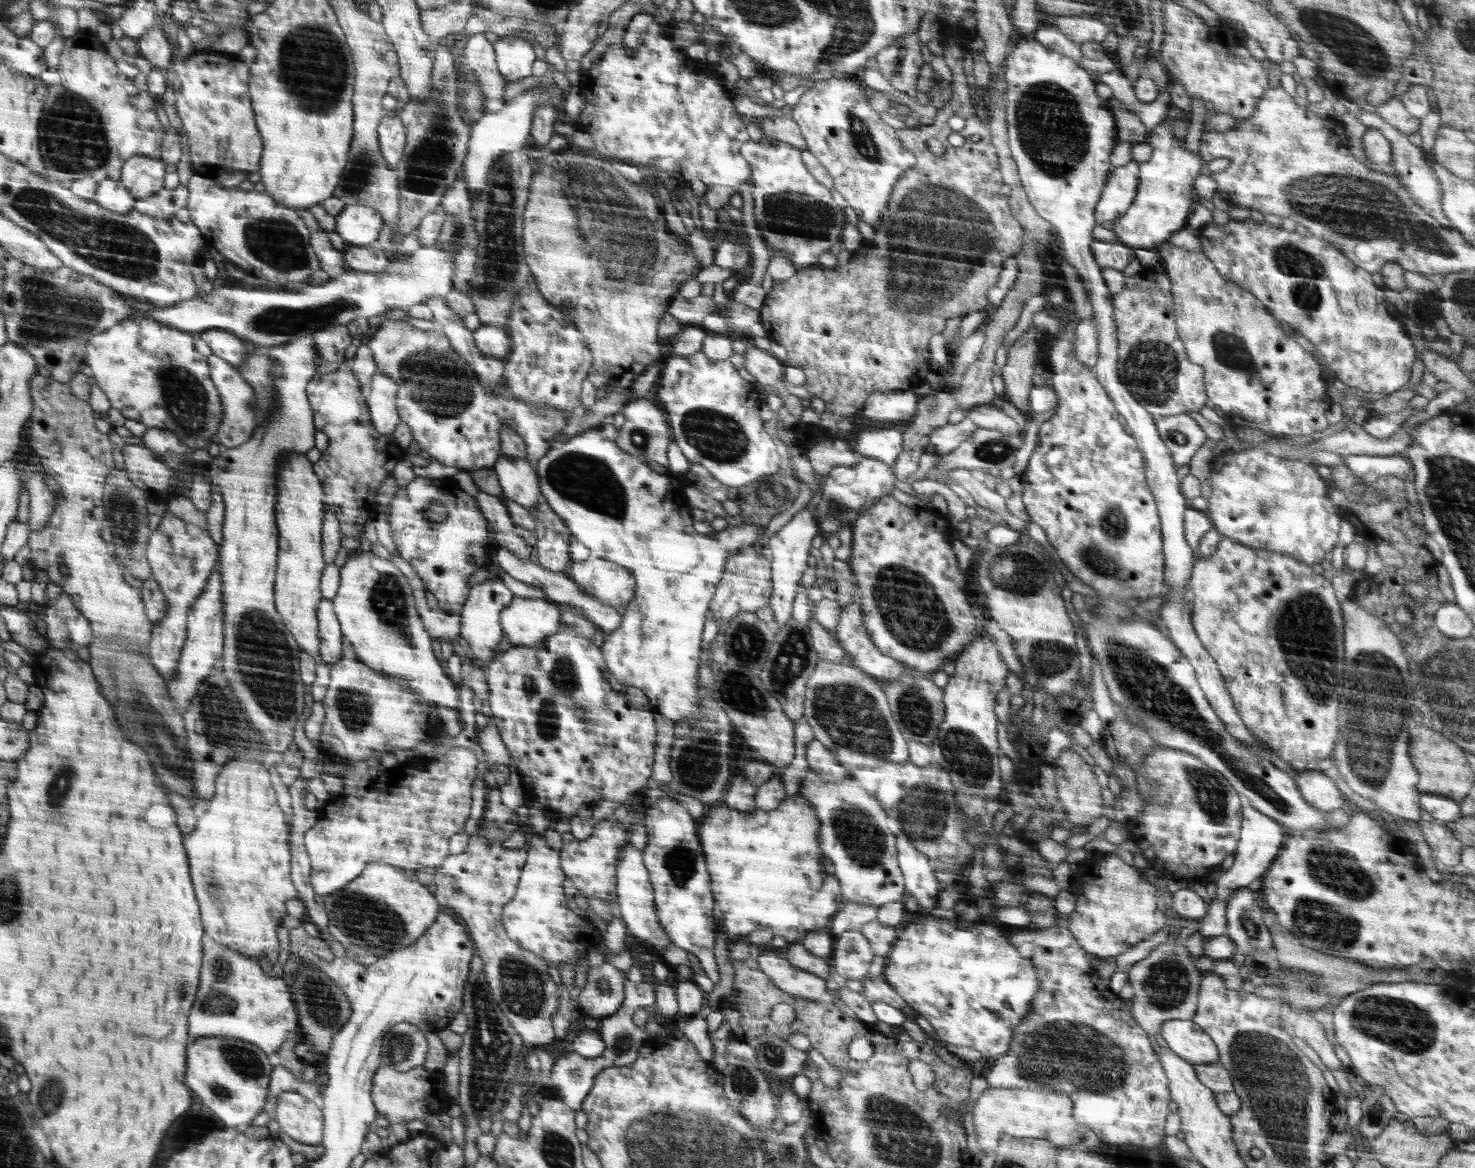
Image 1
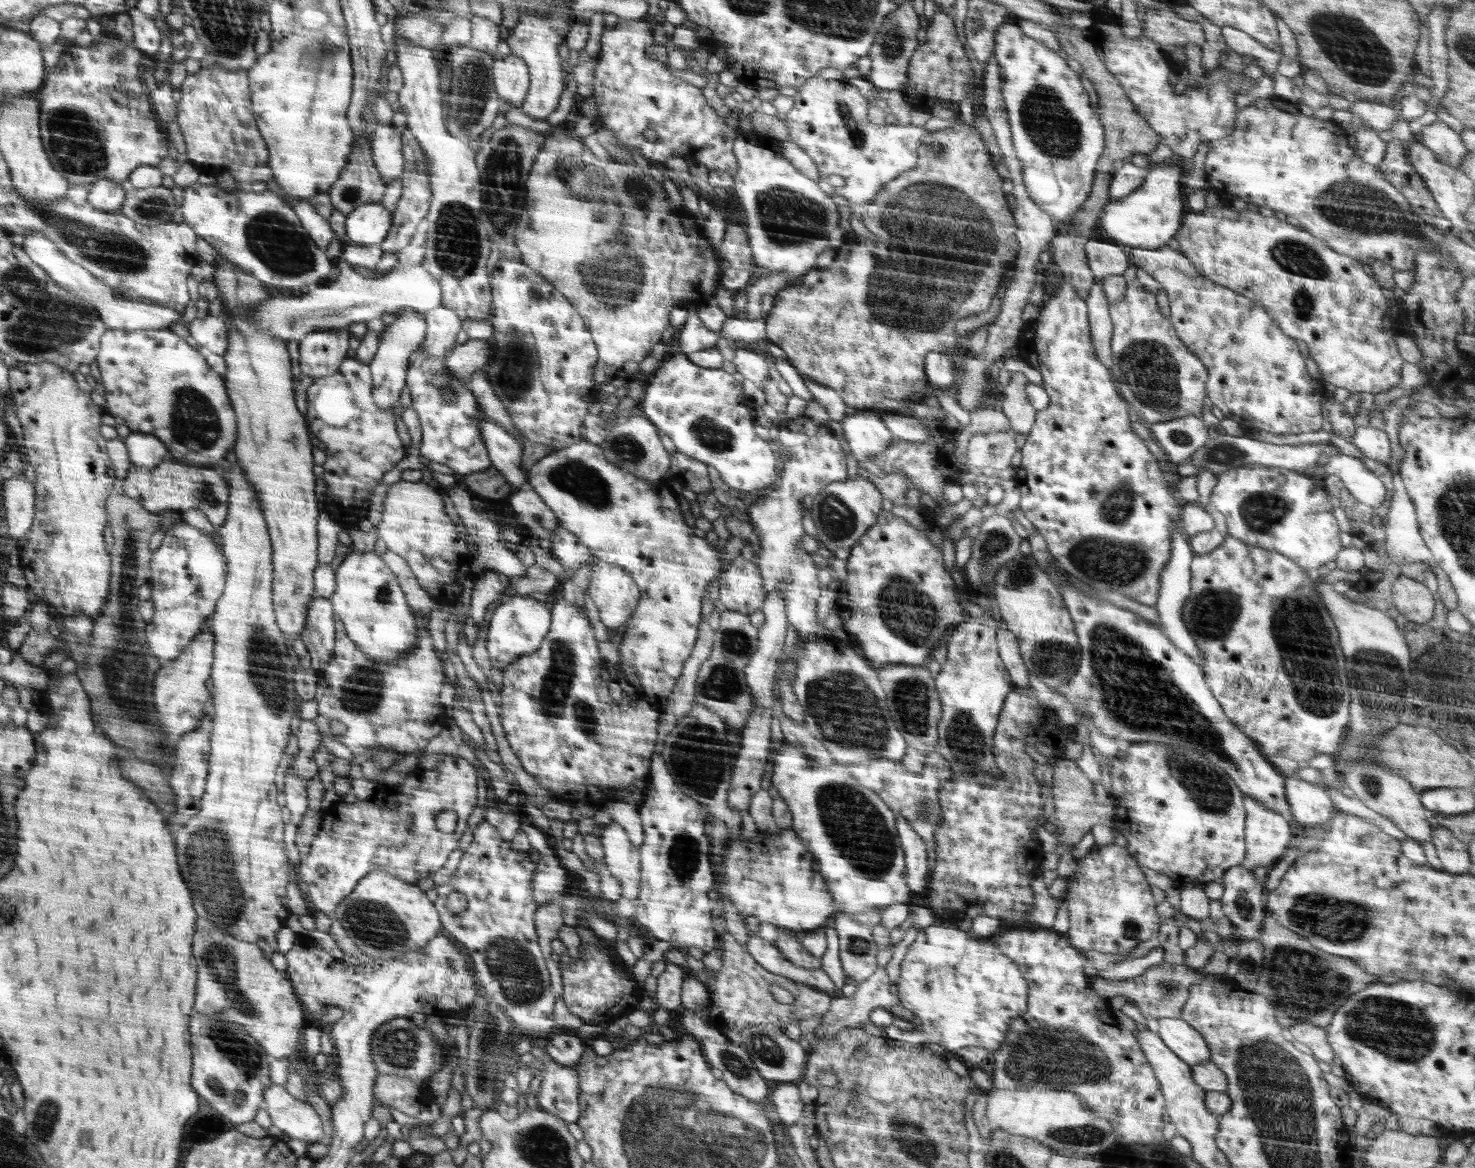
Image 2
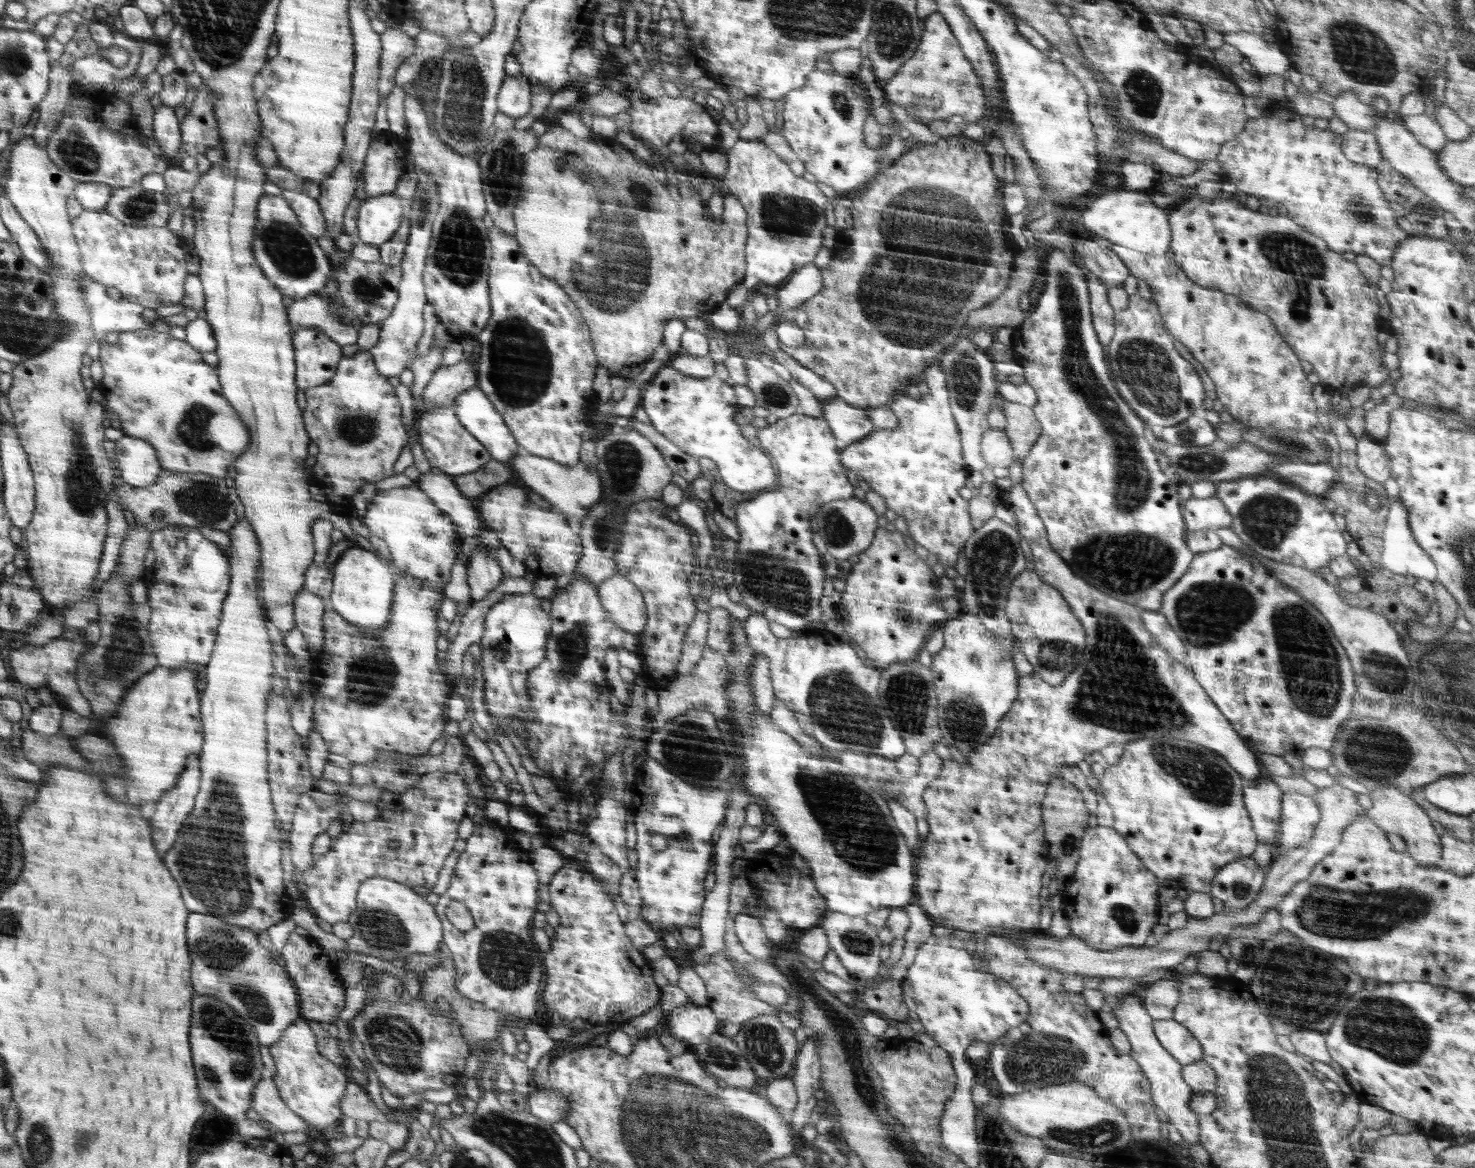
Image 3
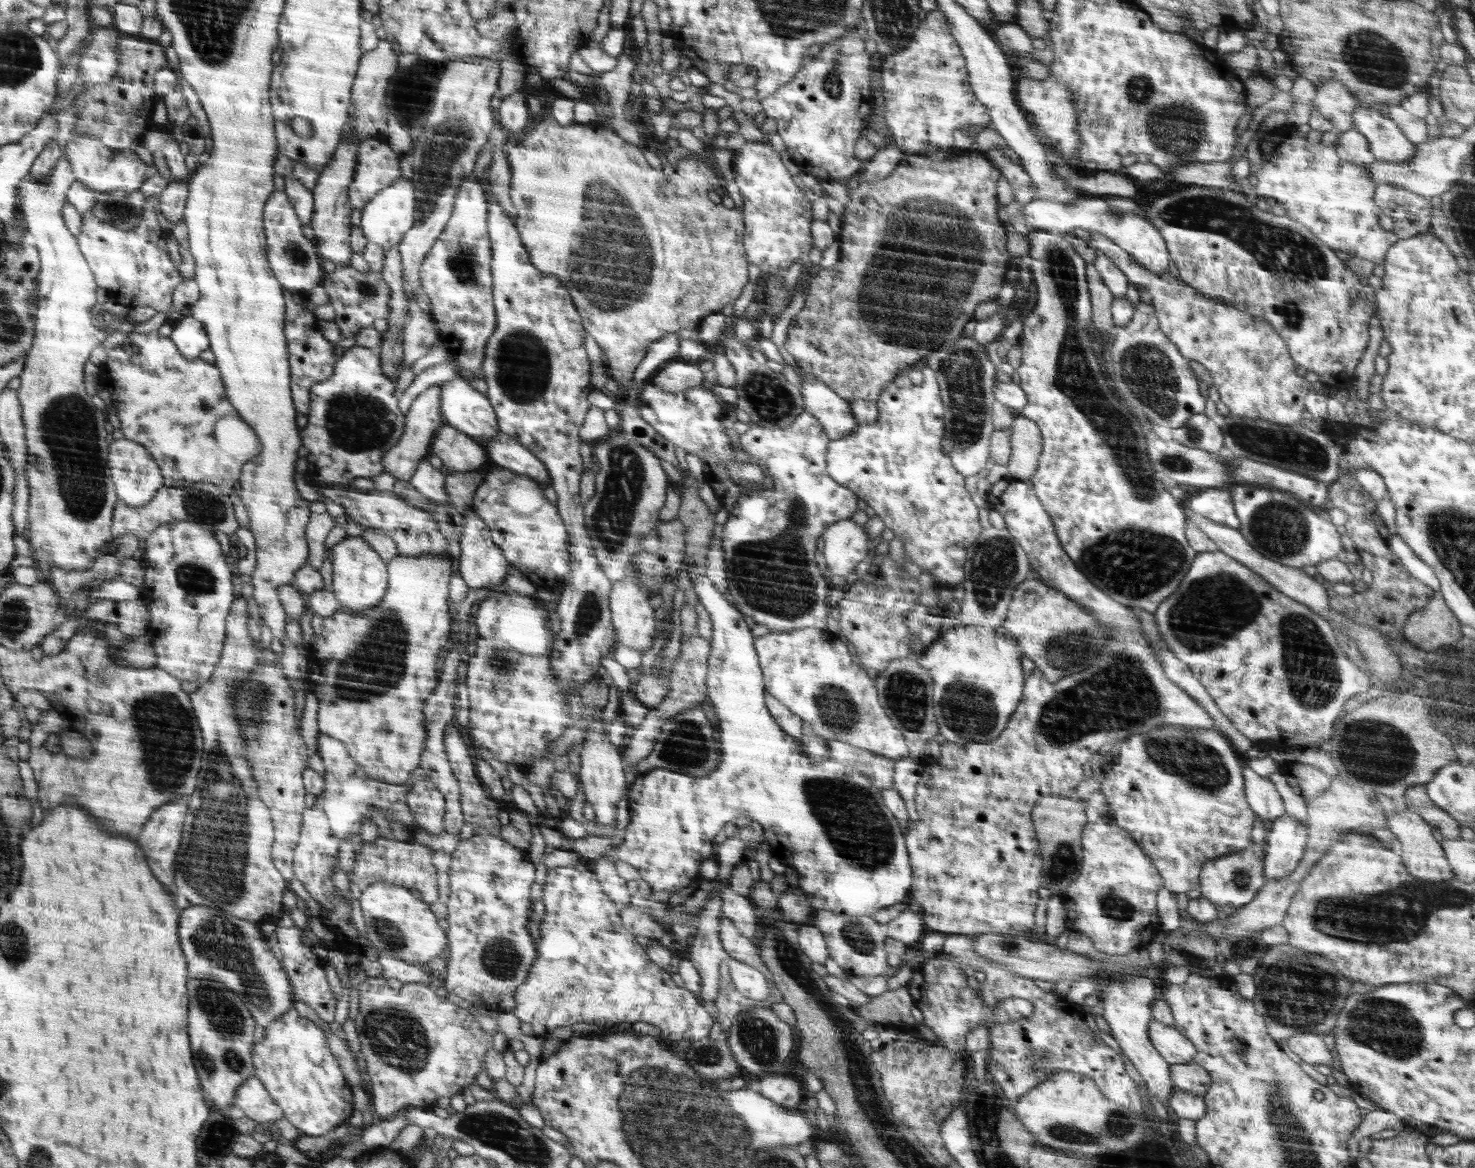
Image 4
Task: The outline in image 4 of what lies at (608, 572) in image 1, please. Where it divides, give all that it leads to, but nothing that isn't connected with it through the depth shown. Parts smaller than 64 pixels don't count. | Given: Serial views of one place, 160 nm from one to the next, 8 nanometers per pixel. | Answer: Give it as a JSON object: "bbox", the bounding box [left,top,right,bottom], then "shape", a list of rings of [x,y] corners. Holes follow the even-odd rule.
{"bbox":[608,578,658,651],"shape":[[[624,578],[613,583],[608,606],[611,610],[611,621],[614,625],[617,644],[623,644],[638,651],[649,651],[658,632],[654,626],[655,604],[648,594],[632,578]]]}

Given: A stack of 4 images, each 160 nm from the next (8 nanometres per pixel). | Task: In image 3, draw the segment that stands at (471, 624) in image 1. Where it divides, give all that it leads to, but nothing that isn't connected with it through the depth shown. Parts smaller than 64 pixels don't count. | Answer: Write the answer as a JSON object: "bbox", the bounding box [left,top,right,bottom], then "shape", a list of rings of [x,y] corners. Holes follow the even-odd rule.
{"bbox":[467,548,506,602],"shape":[[[482,548],[472,552],[468,558],[467,576],[470,598],[473,602],[486,598],[488,593],[498,588],[506,574],[503,572],[497,555]]]}

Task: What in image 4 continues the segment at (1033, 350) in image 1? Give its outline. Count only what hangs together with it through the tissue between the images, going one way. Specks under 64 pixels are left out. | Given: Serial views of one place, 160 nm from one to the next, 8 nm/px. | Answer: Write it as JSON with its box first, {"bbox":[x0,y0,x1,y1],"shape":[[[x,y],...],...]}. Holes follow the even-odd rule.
{"bbox":[1007,414,1043,481],"shape":[[[1016,414],[1010,428],[1011,457],[1007,462],[1008,477],[1029,481],[1036,472],[1043,439],[1038,425]]]}

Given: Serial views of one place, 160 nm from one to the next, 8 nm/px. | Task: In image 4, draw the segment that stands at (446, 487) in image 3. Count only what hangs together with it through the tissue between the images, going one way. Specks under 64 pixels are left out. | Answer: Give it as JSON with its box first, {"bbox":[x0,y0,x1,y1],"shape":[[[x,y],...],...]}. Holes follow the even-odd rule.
{"bbox":[409,458,452,506],"shape":[[[426,458],[415,470],[415,474],[409,480],[409,483],[420,494],[423,494],[438,506],[452,506],[444,488],[445,475],[446,471],[436,462]]]}

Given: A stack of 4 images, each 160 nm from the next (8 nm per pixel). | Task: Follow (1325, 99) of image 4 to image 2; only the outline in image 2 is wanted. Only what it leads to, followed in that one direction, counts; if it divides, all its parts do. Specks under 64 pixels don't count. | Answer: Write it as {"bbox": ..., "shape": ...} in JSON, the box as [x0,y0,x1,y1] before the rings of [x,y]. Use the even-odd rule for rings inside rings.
{"bbox":[1349,101,1401,133],"shape":[[[1356,101],[1351,104],[1349,111],[1353,116],[1359,116],[1364,126],[1368,124],[1378,133],[1388,130],[1392,122],[1401,115],[1400,111],[1394,110],[1392,104],[1380,104],[1370,101]]]}

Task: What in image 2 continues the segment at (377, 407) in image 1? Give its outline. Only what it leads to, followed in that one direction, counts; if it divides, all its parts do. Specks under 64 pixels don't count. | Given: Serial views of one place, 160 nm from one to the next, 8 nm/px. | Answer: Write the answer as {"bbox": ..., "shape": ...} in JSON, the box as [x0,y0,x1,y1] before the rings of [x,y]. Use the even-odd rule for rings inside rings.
{"bbox":[368,309,427,410],"shape":[[[402,309],[397,314],[395,322],[385,328],[383,337],[379,337],[376,354],[368,363],[368,367],[374,380],[375,404],[382,410],[393,410],[396,402],[401,400],[409,356],[412,356],[415,350],[419,350],[419,346],[425,340],[426,329],[427,324],[422,314],[418,313],[417,310]]]}

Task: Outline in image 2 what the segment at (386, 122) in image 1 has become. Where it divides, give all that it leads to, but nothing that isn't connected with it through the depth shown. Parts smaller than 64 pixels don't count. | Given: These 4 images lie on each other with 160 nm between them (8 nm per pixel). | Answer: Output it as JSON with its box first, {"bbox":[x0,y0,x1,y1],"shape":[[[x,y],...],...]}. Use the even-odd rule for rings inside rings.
{"bbox":[371,125,403,184],"shape":[[[394,125],[375,130],[371,141],[374,162],[387,184],[403,174],[403,145],[401,132]]]}

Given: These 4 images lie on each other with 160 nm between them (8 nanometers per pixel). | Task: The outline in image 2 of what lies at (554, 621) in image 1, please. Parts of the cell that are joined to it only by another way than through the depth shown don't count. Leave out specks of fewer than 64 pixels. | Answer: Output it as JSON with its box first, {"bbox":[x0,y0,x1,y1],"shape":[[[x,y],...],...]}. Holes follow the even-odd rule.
{"bbox":[486,595,550,672],"shape":[[[530,595],[509,596],[503,603],[499,603],[490,618],[486,648],[490,656],[490,664],[498,672],[516,662],[520,657],[537,653],[543,641],[546,640],[550,626],[550,608],[536,602]]]}

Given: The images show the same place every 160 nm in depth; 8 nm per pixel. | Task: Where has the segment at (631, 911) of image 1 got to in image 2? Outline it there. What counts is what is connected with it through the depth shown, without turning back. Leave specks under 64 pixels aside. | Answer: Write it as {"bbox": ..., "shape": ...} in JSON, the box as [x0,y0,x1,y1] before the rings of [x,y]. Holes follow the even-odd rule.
{"bbox":[597,821,641,901],"shape":[[[616,821],[599,827],[597,833],[603,847],[603,861],[608,865],[610,874],[622,884],[621,898],[636,901],[640,894],[641,853],[639,848],[632,845],[624,827]]]}

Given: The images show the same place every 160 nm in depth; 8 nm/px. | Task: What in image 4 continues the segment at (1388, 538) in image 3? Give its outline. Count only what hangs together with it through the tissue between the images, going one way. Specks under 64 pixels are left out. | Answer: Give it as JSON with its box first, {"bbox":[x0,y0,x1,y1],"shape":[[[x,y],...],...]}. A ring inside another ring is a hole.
{"bbox":[1389,534,1440,591],"shape":[[[1397,534],[1391,535],[1389,549],[1398,557],[1405,575],[1408,579],[1421,580],[1426,586],[1438,591],[1440,583],[1432,568],[1424,564],[1412,549]]]}

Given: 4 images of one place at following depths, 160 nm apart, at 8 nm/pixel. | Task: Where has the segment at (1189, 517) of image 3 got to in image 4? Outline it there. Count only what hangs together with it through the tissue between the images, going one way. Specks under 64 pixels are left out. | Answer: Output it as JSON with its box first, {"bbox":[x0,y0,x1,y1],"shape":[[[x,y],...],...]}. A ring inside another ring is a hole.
{"bbox":[1184,490,1240,528],"shape":[[[1206,490],[1202,494],[1194,494],[1192,499],[1185,501],[1184,508],[1202,518],[1208,518],[1208,521],[1239,528],[1240,521],[1234,512],[1232,496],[1228,490]]]}

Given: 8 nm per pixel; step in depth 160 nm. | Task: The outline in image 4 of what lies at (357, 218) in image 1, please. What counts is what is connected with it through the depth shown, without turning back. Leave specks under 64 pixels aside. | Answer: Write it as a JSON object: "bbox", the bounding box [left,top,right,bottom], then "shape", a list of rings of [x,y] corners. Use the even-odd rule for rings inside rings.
{"bbox":[361,178,418,249],"shape":[[[402,178],[372,197],[363,208],[361,212],[363,235],[368,241],[381,244],[385,249],[397,246],[403,240],[403,235],[408,233],[415,224],[417,211],[418,198],[415,196],[415,187],[410,180]]]}

